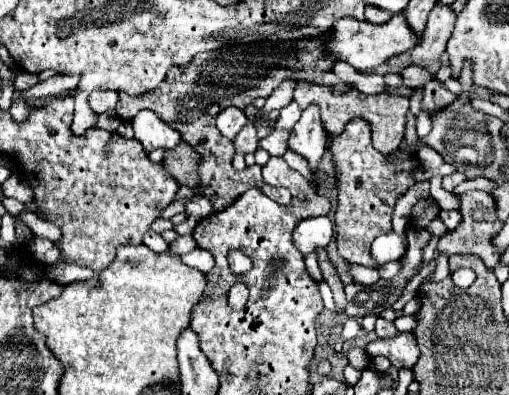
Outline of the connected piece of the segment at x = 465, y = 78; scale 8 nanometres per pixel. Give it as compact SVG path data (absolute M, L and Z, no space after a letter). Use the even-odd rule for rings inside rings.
M468 60L465 62L464 67L462 69L461 75L459 77L459 81L463 84L463 94L459 96L459 100L469 100L469 88L472 84L472 61Z

